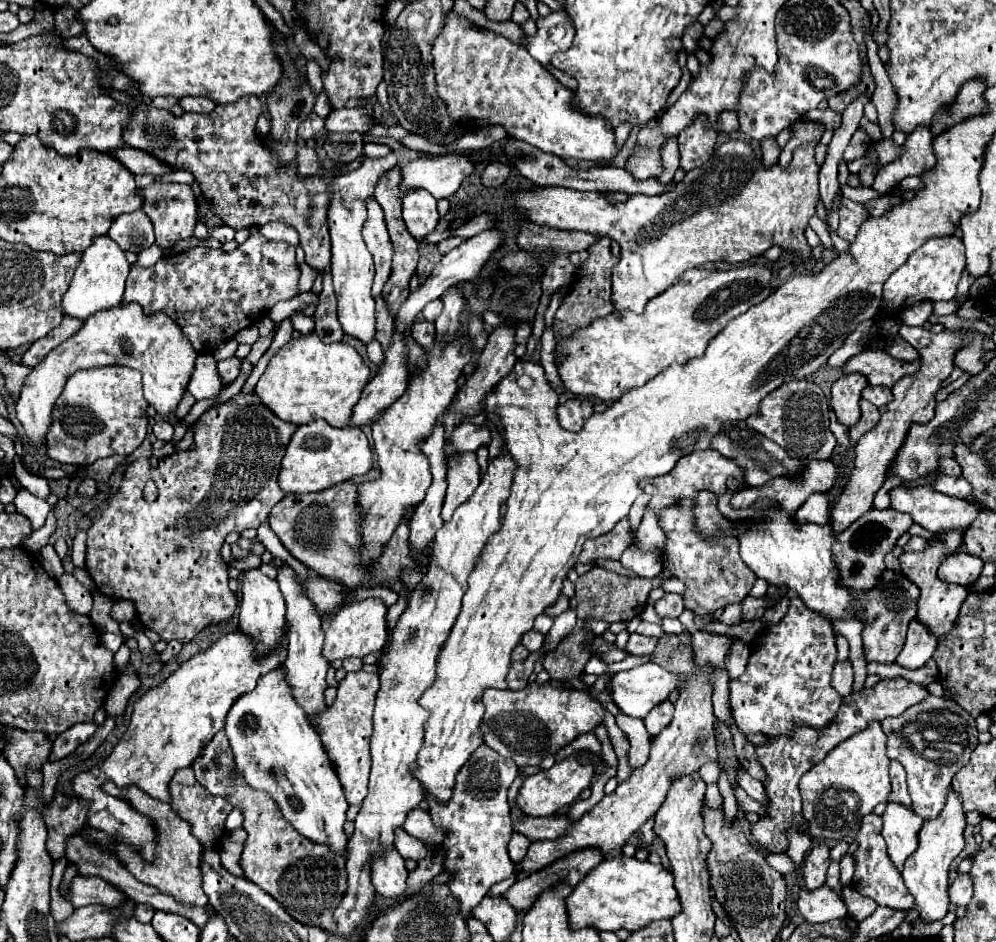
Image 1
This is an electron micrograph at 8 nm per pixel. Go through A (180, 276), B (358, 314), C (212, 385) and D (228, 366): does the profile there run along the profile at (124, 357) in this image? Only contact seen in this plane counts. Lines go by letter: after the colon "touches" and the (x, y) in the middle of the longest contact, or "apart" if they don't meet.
A: touches (170, 317)
B: apart
C: touches (192, 372)
D: apart

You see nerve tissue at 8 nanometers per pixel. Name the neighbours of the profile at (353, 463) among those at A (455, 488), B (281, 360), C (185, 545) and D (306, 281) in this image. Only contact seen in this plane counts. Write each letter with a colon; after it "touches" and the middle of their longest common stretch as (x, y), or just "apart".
A: apart
B: touches (326, 421)
C: touches (281, 461)
D: apart

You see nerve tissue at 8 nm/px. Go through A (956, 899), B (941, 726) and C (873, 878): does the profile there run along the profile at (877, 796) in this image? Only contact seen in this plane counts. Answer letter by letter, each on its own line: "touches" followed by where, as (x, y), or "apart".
A: apart
B: touches (886, 741)
C: touches (861, 823)

